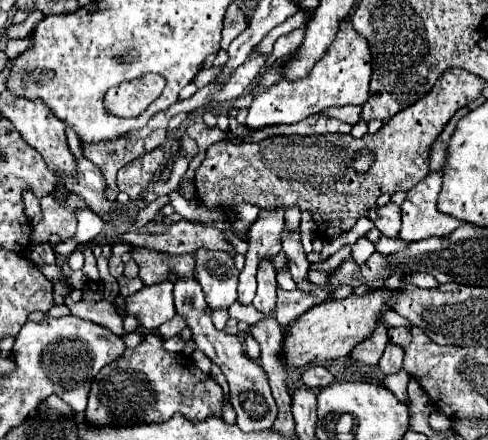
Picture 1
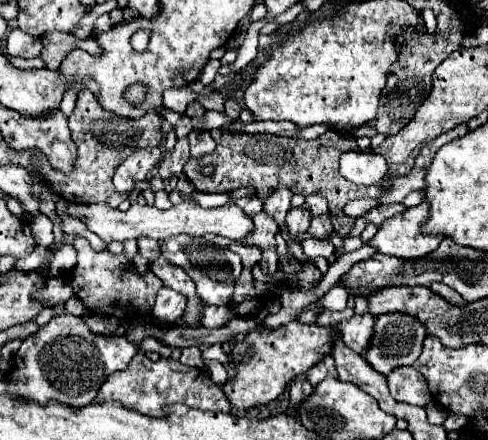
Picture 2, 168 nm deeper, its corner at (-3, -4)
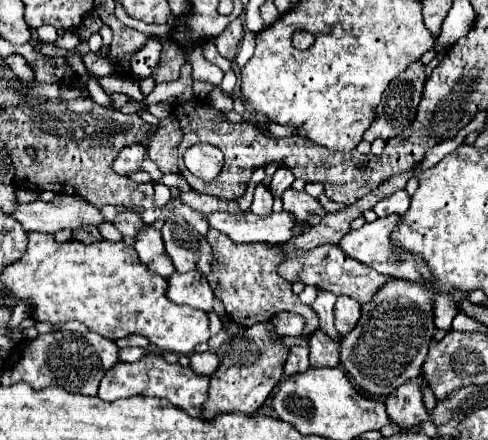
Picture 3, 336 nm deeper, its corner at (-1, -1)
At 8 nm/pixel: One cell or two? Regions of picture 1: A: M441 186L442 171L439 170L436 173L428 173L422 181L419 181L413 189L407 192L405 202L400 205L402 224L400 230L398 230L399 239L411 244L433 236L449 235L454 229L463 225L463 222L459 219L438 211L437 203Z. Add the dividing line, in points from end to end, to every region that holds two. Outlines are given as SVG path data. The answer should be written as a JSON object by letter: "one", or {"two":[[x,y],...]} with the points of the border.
{"A":"one"}

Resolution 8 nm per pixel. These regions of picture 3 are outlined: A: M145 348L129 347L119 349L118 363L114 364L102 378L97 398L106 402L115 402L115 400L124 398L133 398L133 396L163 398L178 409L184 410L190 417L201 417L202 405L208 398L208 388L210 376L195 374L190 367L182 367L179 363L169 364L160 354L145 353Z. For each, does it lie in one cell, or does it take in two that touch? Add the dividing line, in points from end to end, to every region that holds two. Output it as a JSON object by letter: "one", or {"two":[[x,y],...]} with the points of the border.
{"A":{"two":[[145,355],[132,362],[120,361],[118,363]]}}

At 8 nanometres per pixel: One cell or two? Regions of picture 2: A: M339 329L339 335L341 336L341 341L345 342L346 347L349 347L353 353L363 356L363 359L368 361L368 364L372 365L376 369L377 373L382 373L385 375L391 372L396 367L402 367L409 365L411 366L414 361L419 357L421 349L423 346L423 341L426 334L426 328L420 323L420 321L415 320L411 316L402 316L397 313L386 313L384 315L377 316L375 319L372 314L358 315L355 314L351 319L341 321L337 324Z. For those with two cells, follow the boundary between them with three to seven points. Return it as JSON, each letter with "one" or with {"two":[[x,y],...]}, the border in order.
{"A":{"two":[[375,319],[373,335],[363,355]]}}

